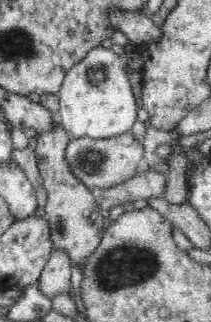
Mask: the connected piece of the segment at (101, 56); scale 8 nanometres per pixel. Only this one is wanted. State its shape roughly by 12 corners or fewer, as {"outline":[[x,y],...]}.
{"outline":[[94,47],[68,70],[70,138],[129,133],[140,101],[124,55]]}

